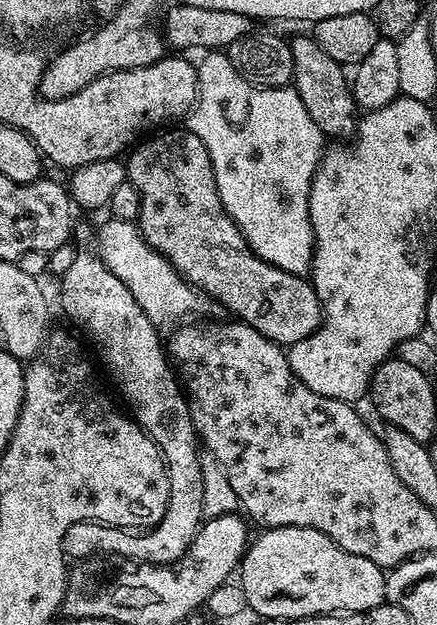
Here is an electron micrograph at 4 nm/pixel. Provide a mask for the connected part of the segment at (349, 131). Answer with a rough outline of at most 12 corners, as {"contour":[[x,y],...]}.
{"contour":[[304,33],[290,44],[294,86],[329,140],[351,140],[349,76]]}

